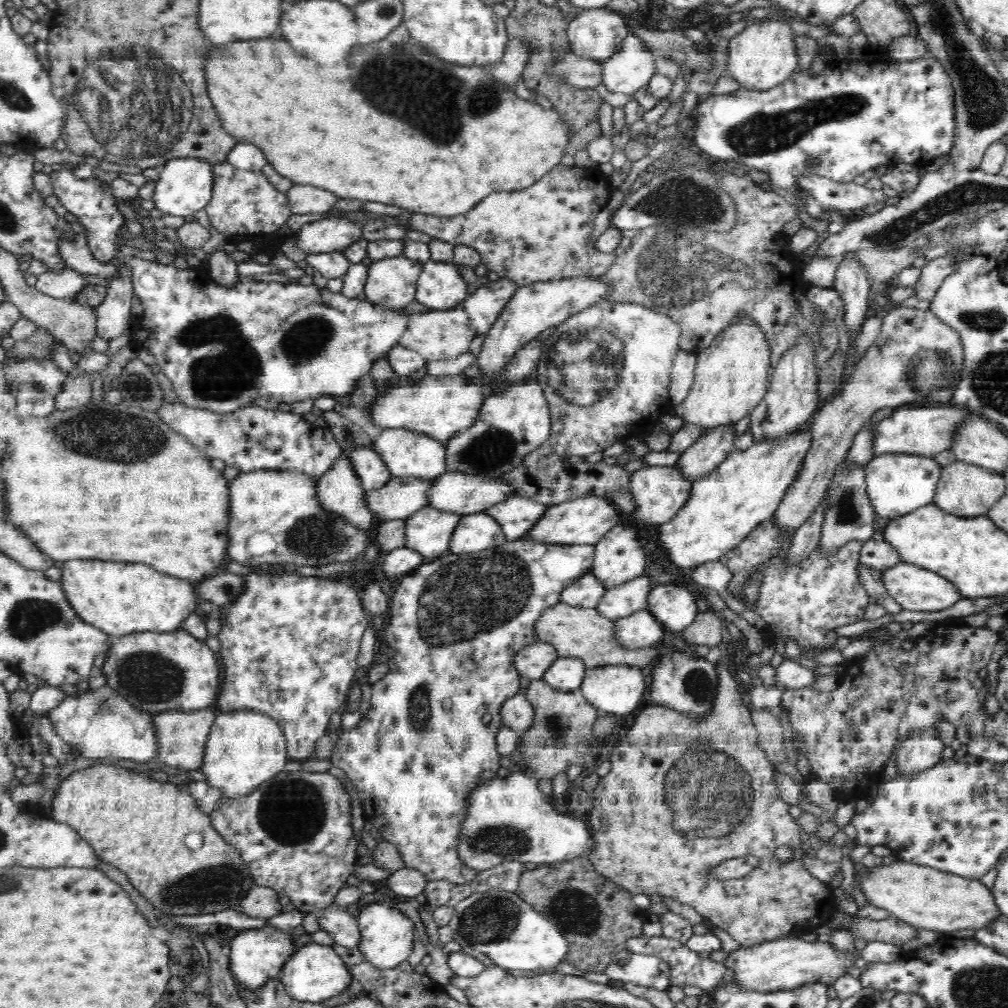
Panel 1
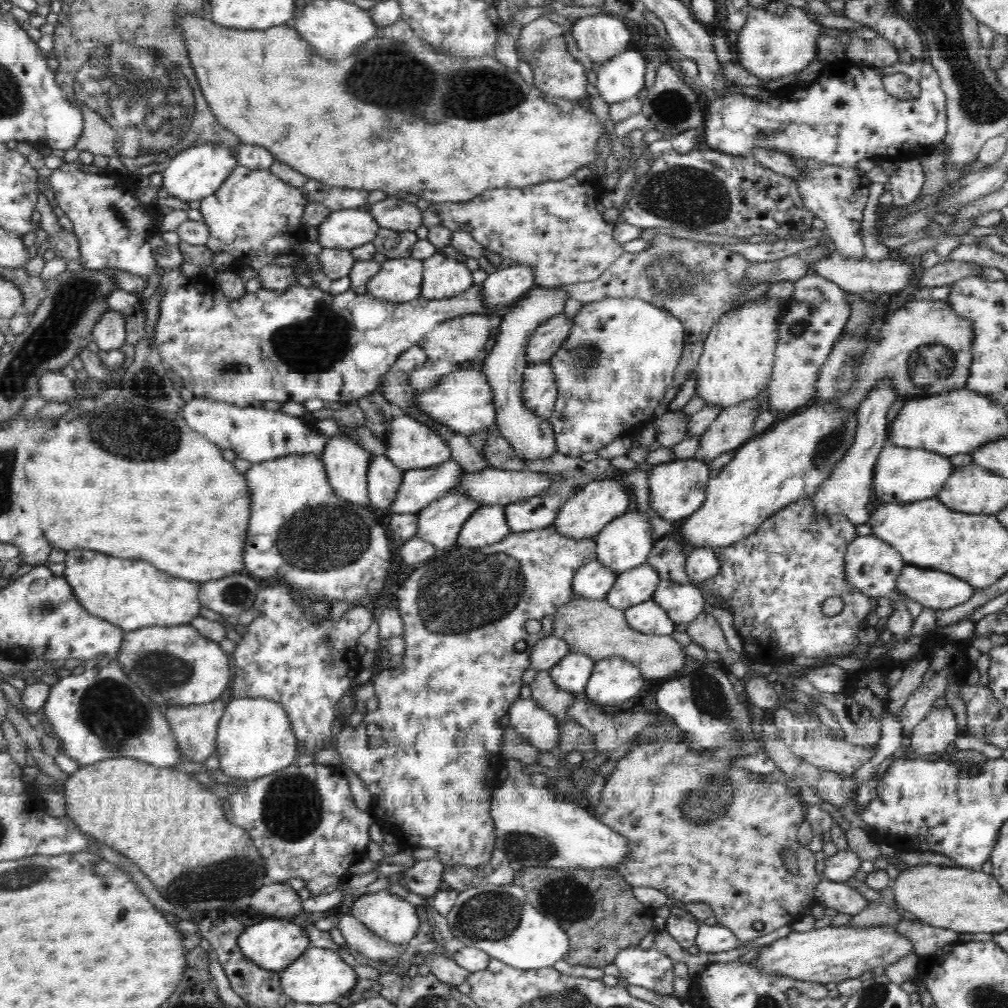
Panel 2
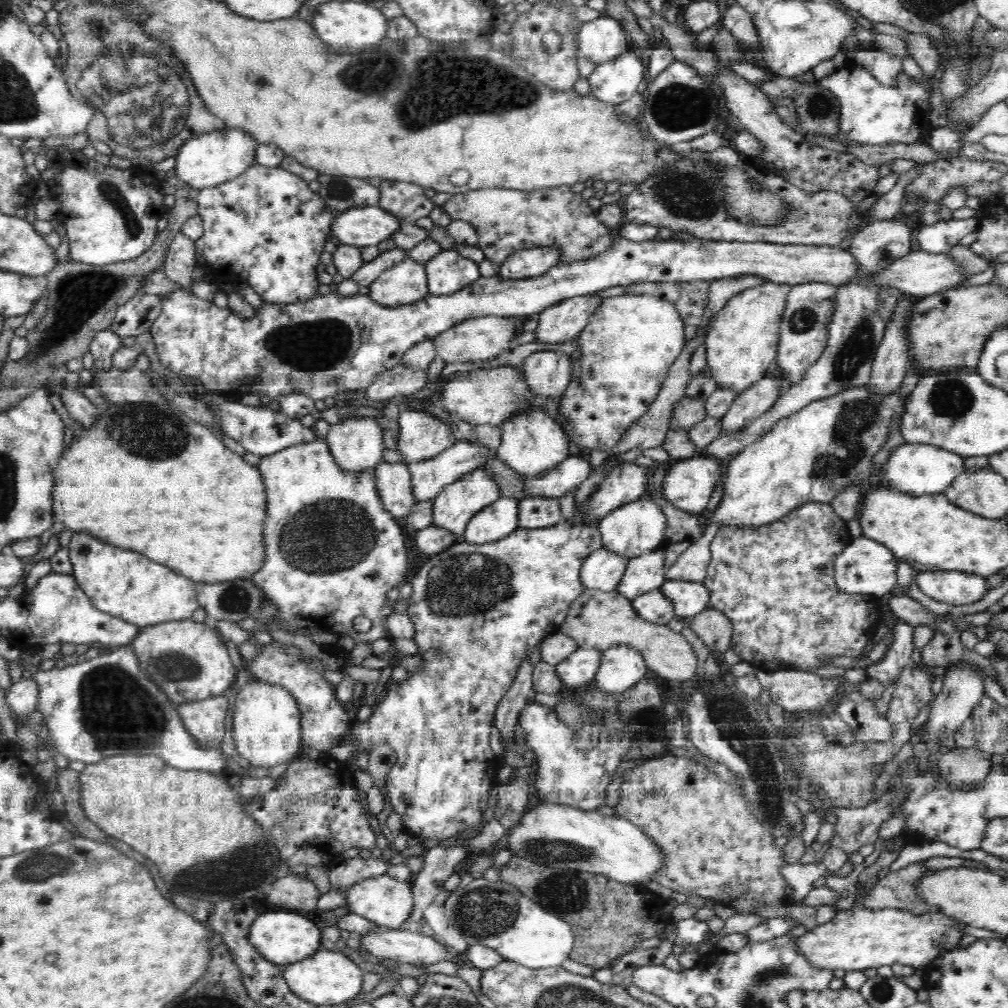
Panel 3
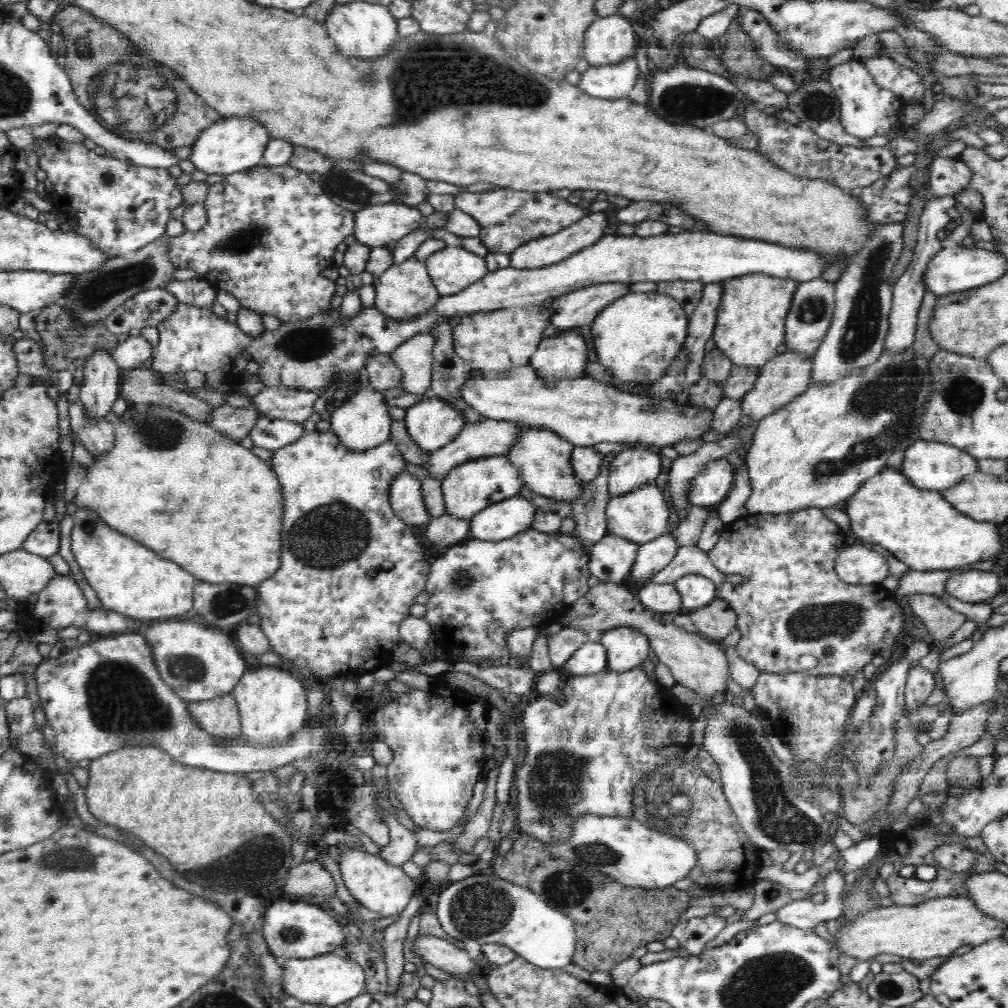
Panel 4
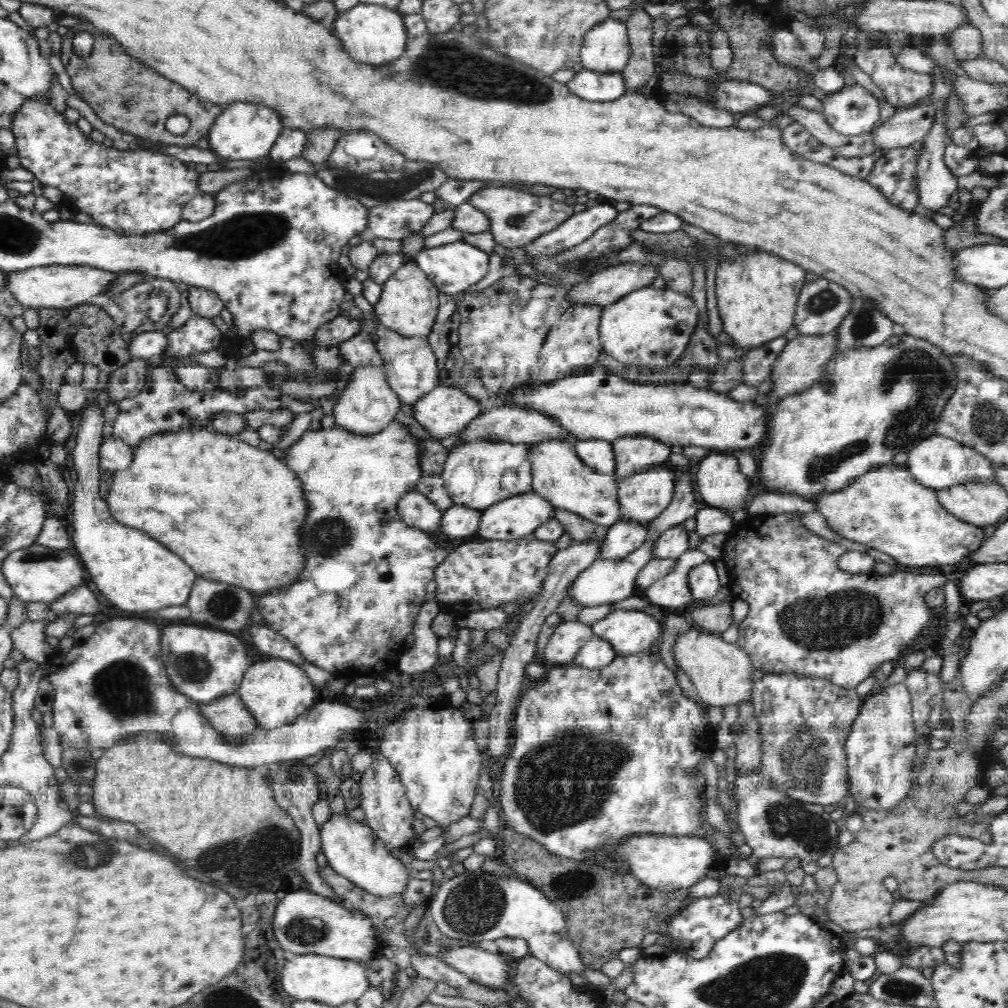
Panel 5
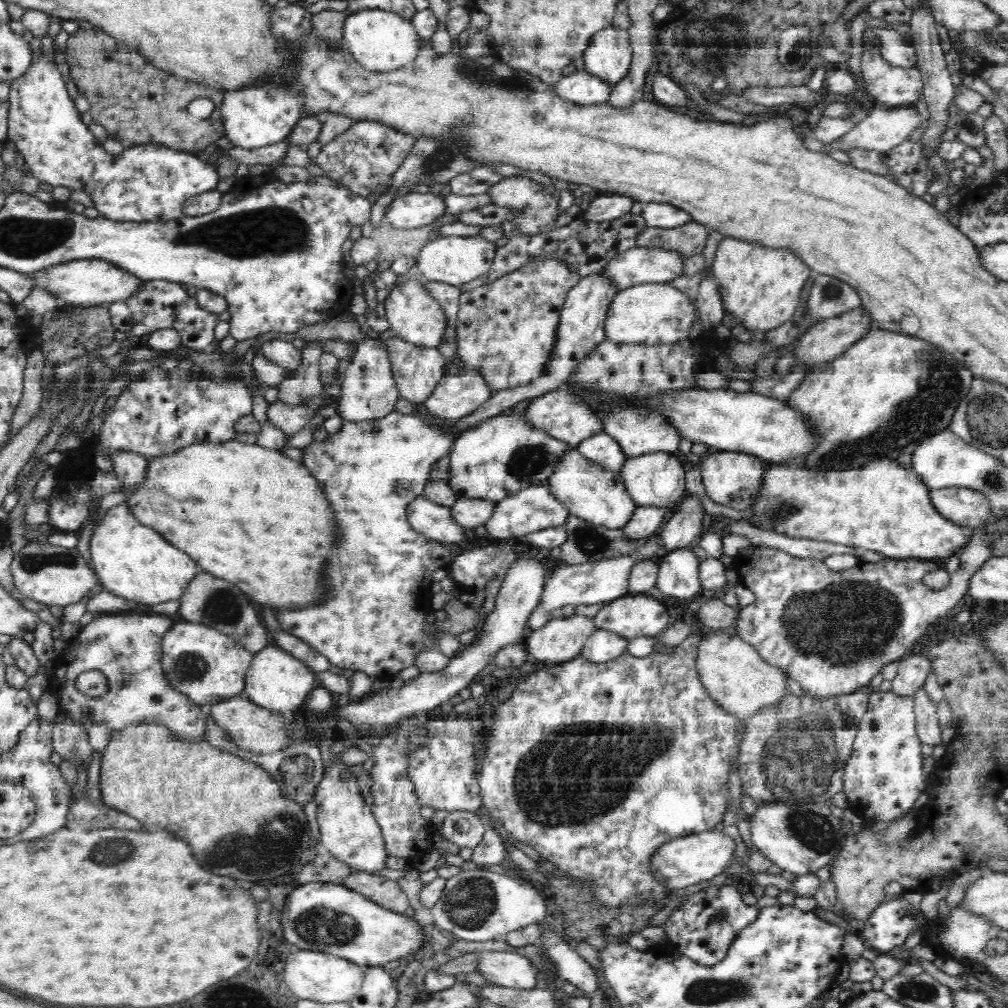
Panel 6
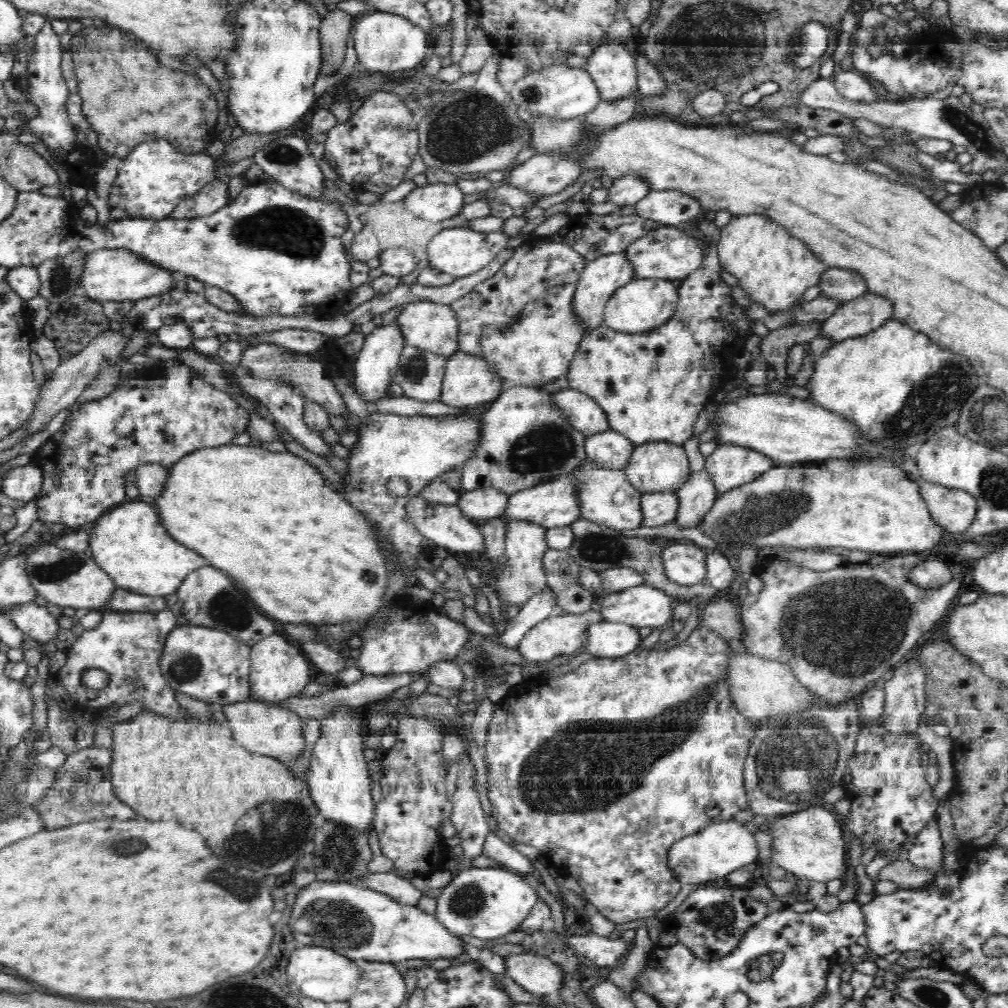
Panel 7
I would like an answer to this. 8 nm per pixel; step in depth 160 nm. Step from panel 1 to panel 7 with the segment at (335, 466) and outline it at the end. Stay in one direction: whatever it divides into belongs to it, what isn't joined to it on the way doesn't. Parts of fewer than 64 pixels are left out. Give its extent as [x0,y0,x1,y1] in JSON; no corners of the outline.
[353,321,405,407]

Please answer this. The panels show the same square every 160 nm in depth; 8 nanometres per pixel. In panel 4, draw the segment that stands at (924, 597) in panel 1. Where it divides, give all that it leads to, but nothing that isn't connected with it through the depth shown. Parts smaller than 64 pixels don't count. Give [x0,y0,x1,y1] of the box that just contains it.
[945,569,999,602]

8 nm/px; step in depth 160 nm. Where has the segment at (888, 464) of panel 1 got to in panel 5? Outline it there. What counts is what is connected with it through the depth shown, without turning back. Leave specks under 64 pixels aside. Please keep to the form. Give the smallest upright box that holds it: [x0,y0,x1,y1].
[903,434,995,491]

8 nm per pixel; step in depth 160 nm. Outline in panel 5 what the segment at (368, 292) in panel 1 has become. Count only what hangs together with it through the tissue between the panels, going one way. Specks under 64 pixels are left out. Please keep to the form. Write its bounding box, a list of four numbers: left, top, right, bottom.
[374,261,440,337]

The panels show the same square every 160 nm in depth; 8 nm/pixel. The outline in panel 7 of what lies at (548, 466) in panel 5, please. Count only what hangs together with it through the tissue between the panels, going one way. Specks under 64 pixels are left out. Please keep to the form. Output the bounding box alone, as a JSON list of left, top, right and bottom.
[573,461,642,531]

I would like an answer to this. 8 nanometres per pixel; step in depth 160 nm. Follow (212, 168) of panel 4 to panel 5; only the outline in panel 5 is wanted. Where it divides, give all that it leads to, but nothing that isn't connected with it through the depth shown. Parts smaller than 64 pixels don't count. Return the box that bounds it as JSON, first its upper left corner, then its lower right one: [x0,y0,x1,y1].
[208,102,282,161]

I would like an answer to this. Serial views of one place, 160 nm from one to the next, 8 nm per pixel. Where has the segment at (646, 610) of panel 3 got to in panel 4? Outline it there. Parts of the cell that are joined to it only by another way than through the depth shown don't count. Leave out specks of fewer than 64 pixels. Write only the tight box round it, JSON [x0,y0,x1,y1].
[636,583,682,615]

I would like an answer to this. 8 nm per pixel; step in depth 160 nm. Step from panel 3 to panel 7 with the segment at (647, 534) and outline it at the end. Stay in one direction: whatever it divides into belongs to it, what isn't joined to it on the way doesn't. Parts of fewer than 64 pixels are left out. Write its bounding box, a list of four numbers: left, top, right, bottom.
[623,442,691,492]

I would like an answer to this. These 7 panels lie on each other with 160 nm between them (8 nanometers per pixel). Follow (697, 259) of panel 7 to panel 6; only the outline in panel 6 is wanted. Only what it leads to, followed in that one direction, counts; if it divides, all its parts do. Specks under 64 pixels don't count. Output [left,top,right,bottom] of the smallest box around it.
[605,246,686,291]

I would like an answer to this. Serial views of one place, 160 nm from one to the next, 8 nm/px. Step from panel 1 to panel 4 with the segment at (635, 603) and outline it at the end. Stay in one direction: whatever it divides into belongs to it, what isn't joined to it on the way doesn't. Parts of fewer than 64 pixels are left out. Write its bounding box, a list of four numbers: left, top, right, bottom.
[628,532,678,584]

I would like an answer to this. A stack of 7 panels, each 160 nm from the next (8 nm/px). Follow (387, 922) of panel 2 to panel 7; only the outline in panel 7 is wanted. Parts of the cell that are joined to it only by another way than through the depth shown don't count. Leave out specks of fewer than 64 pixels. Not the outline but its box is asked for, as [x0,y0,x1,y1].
[309,706,375,834]

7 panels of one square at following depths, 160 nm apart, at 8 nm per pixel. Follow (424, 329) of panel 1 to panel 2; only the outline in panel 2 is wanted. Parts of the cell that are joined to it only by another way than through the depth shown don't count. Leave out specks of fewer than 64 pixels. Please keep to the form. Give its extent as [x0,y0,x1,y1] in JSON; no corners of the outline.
[418,314,490,363]

